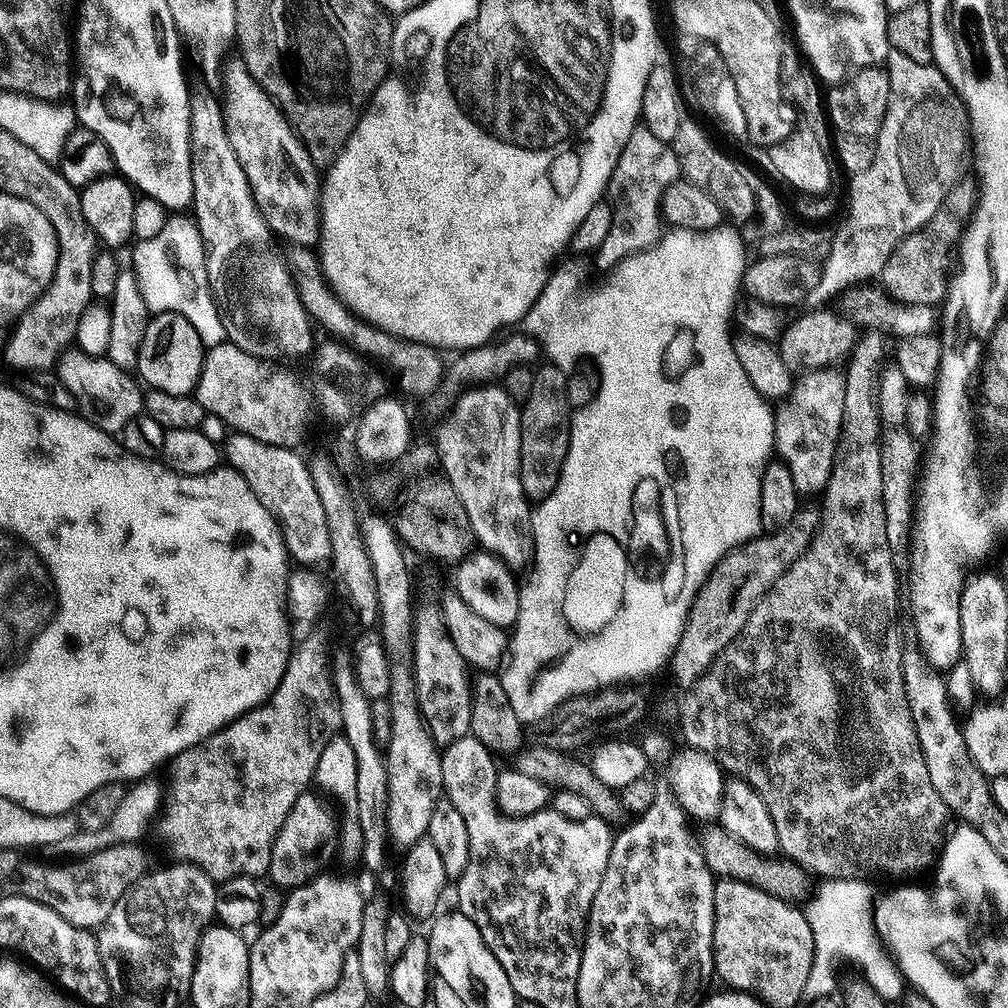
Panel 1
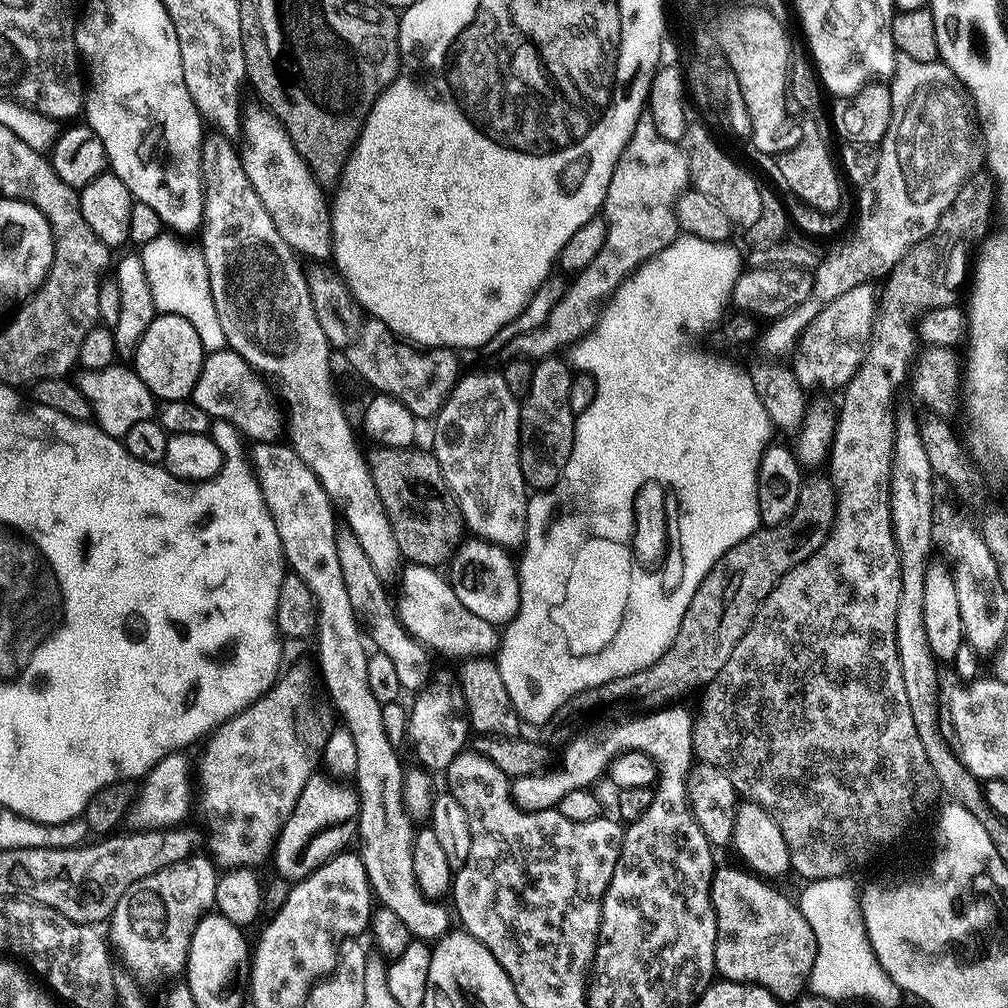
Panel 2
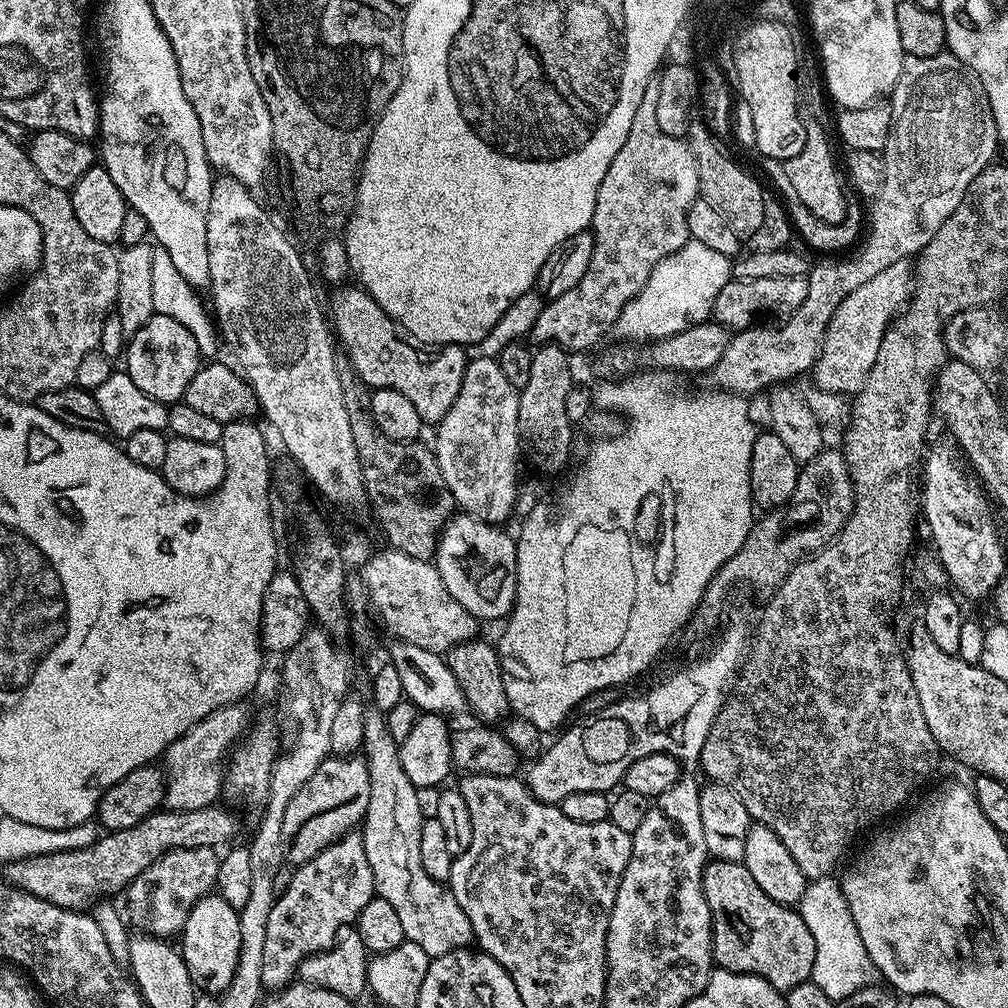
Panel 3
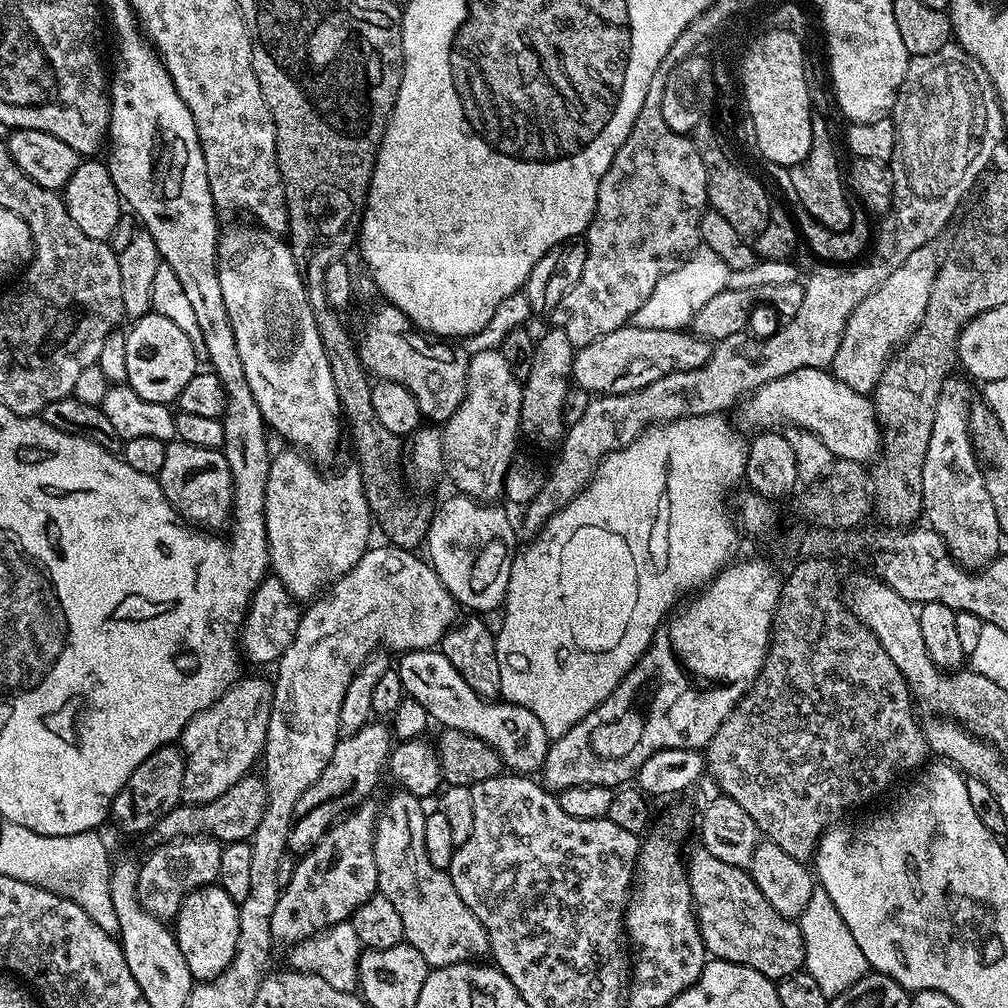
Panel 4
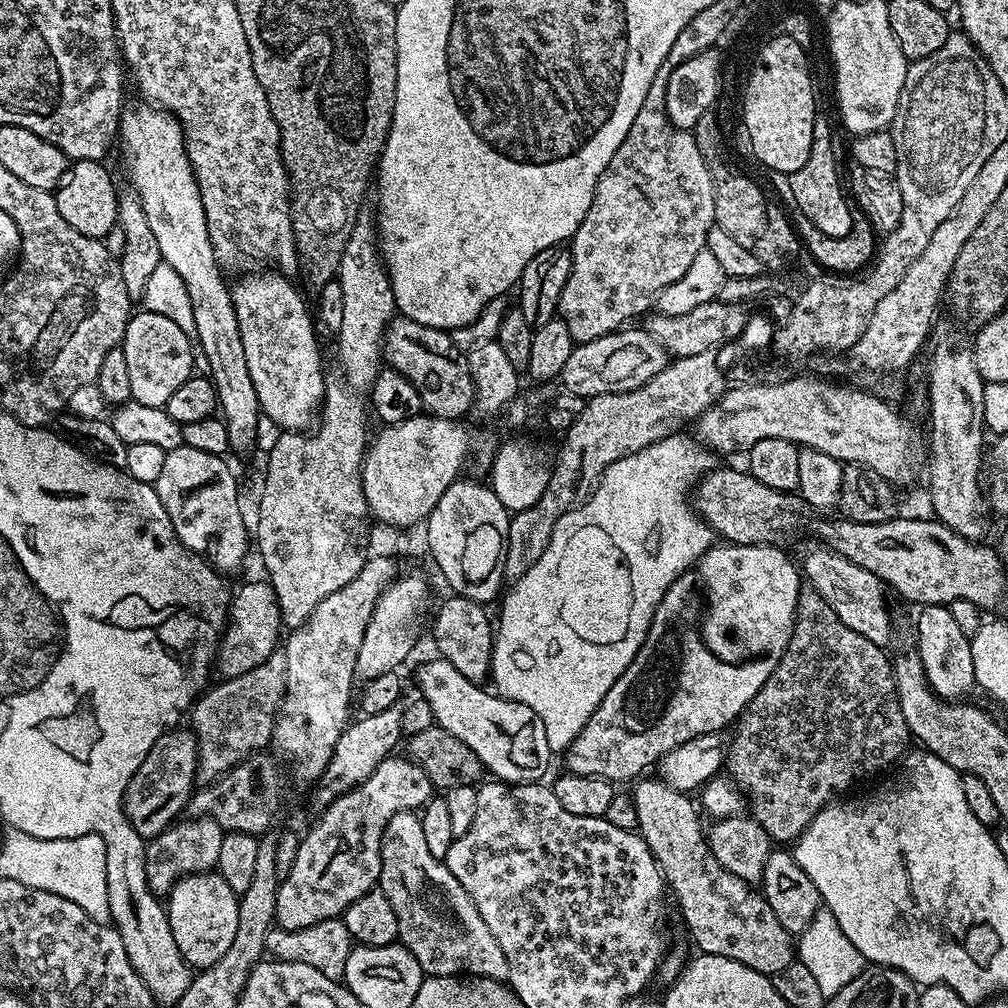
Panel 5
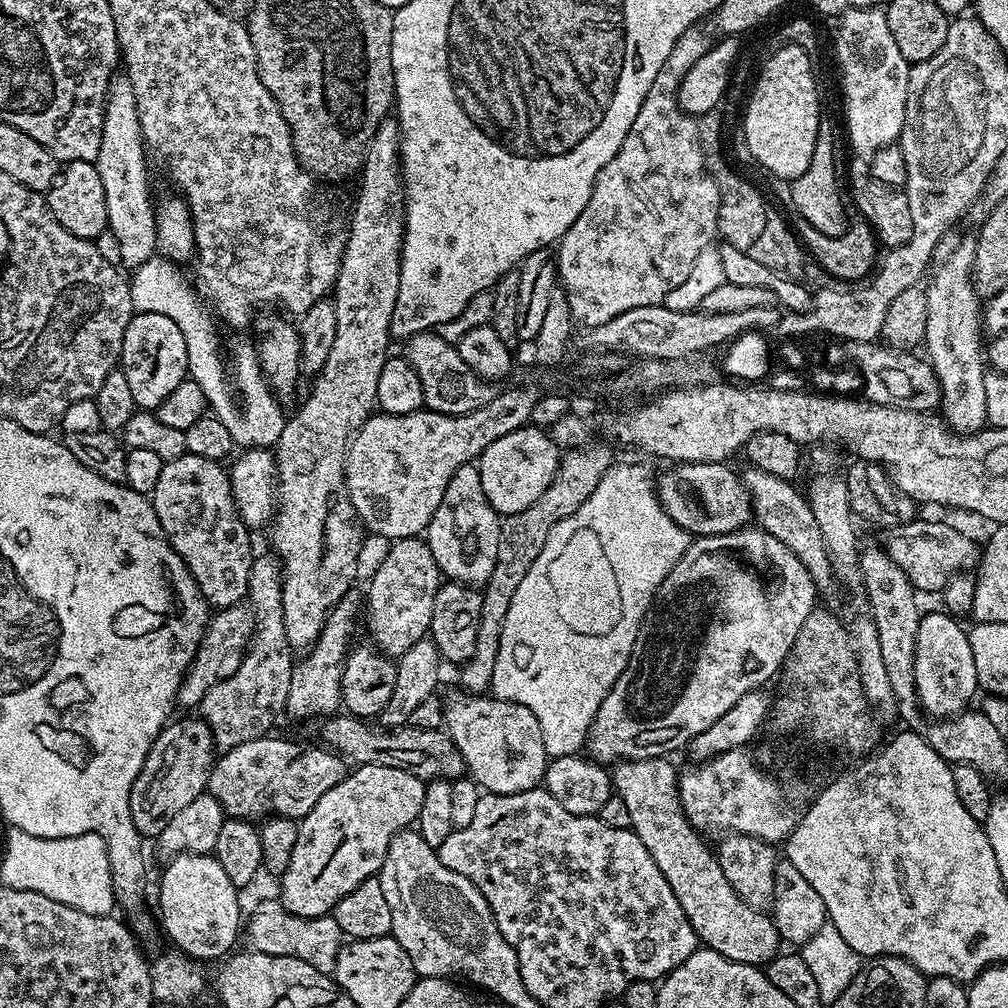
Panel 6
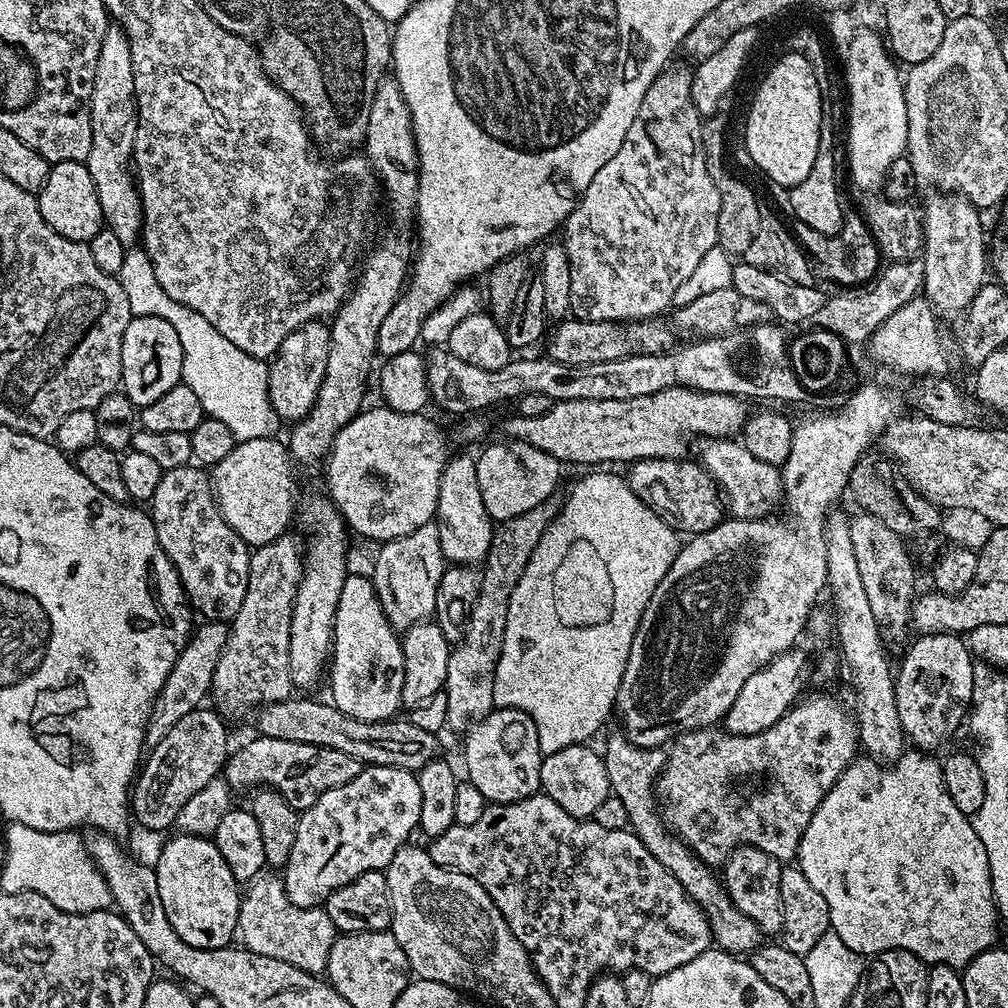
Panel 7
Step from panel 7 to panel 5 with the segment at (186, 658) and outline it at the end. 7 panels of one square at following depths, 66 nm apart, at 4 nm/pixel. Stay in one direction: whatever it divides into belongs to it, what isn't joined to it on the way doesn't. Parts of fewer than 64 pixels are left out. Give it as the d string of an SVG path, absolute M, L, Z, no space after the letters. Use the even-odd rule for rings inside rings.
M266 580L250 582L244 585L237 594L235 591L226 614L228 621L221 633L214 662L217 673L220 672L219 675L223 679L246 674L247 670L260 666L270 654L277 651L284 628L277 596L274 594L272 585ZM279 638L280 641L278 642Z

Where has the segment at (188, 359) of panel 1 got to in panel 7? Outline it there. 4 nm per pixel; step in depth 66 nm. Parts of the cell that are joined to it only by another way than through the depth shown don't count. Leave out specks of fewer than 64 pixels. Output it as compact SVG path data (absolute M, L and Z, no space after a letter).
M133 316L132 321L126 326L126 334L122 334L122 374L120 383L122 390L130 398L130 402L137 409L150 406L150 402L162 398L166 390L174 390L174 386L181 383L182 374L182 342L178 342L178 334L174 326L166 322L166 318L154 318L153 316Z

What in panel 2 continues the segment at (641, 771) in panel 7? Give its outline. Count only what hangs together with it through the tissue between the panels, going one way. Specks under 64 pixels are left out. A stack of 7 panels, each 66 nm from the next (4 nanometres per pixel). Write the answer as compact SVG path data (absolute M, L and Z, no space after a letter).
M717 867L712 874L712 899L710 903L714 906L716 915L716 945L714 946L714 962L717 973L725 980L733 980L739 984L757 984L760 988L765 988L770 995L776 997L781 1002L794 1002L805 989L809 987L808 979L814 966L816 957L816 943L814 942L814 930L810 930L810 922L802 918L799 903L795 899L787 900L776 888L771 888L767 879L761 878L751 871L740 868L720 868Z

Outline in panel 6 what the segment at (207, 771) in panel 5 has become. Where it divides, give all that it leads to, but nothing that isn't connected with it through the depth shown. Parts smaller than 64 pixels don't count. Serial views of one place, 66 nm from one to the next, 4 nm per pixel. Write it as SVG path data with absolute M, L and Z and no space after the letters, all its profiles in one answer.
M257 555L250 566L246 600L254 621L251 647L247 649L238 670L210 686L198 707L199 715L210 726L210 734L220 752L228 752L234 746L242 746L242 742L269 735L273 731L272 723L276 715L288 707L294 653L282 622L280 561L275 555L267 555Z

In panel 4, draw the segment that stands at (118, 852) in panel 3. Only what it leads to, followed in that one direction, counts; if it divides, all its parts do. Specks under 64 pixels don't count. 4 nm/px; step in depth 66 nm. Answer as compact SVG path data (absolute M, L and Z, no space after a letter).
M249 774L242 777L226 794L214 798L214 802L205 804L177 804L166 818L158 821L150 836L156 844L165 844L167 840L177 840L187 836L213 836L221 845L251 841L254 830L258 830L258 822L262 822L262 814L266 814L268 791L259 775Z

